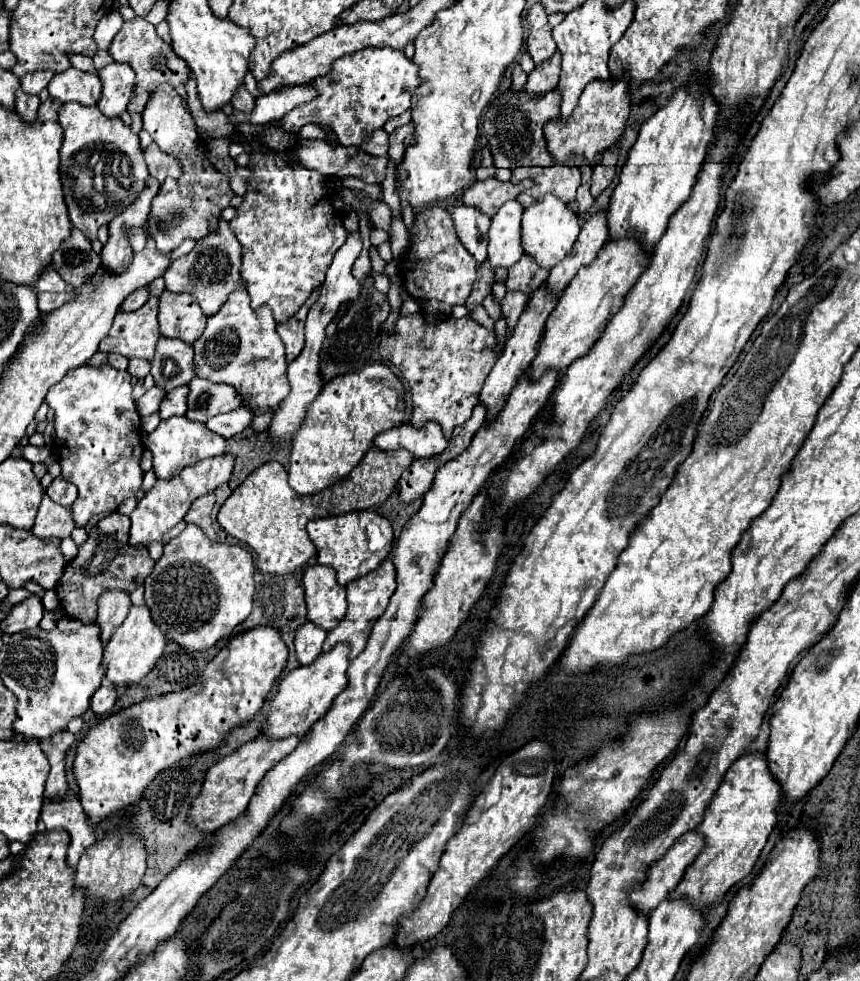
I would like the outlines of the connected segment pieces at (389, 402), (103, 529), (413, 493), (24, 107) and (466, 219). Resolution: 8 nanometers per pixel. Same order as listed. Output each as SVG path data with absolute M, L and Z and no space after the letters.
M368 363L360 371L352 371L340 377L334 377L334 381L328 381L320 395L312 401L308 407L304 425L296 433L292 441L292 455L290 455L290 487L298 495L314 495L322 489L338 483L344 479L360 461L362 457L372 449L372 441L378 433L394 429L404 423L406 417L406 401L404 401L404 385L402 381L382 363Z
M112 513L110 517L100 519L88 533L88 541L78 547L78 555L72 563L66 565L64 575L58 583L58 599L64 613L82 623L96 621L98 597L110 589L122 589L132 593L136 587L144 585L144 579L154 569L154 561L148 555L148 549L134 549L128 543L130 519L122 513Z
M440 455L438 457L430 457L430 459L418 459L414 461L400 477L398 485L400 485L400 501L402 503L412 503L416 499L422 499L424 493L428 493L428 489L432 487L434 481L434 473L440 467Z
M18 93L16 97L16 107L14 111L18 113L18 117L24 121L24 123L34 123L38 117L38 105L40 105L40 99L38 97L32 97L32 95L26 95L26 93Z
M450 207L448 213L454 219L456 233L462 241L462 245L474 255L474 259L480 263L486 261L486 245L488 245L488 227L490 227L490 217L482 215L474 207Z

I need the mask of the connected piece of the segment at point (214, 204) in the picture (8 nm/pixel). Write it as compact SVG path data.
M164 83L154 91L154 95L150 97L142 113L142 119L144 119L144 129L152 135L154 143L158 143L162 151L176 157L182 165L180 179L166 179L160 185L158 195L152 201L152 209L146 225L148 233L156 241L158 251L172 253L186 239L198 241L206 237L210 219L220 217L220 213L234 199L234 191L230 189L230 179L210 163L206 143L198 137L194 119L172 85Z

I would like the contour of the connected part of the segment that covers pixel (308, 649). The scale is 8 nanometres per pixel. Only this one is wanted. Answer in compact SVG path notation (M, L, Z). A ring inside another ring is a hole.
M304 623L296 631L296 639L294 639L298 661L302 665L310 665L322 653L324 639L326 639L326 631L324 629L318 629L314 623Z

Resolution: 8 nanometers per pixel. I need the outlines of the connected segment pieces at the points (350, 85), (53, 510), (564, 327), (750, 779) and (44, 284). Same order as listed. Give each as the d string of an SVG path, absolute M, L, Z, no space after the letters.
M366 47L362 51L336 59L328 75L310 81L318 97L286 113L286 117L278 119L278 127L286 133L298 135L304 125L314 123L334 131L340 145L360 147L362 141L370 137L370 133L374 133L376 129L382 129L390 117L396 117L410 109L410 99L418 83L418 67L410 59L406 59L402 51L390 47Z
M44 495L38 515L36 515L36 525L32 527L32 533L40 539L66 539L70 537L74 529L74 521L70 515L70 507L62 507L54 503L48 495Z
M634 239L606 241L600 249L596 261L578 271L574 281L560 295L554 311L550 313L544 329L544 337L538 347L538 355L528 369L530 381L538 381L546 371L562 371L566 365L584 357L594 341L602 335L608 319L622 307L622 301L630 287L636 283L638 275L648 267L650 257L642 253L642 247Z
M766 751L746 753L734 761L722 779L722 785L716 789L702 823L696 827L696 831L706 839L706 849L686 869L684 879L670 897L686 895L700 911L712 903L718 903L734 883L742 881L752 871L768 835L778 821L780 801L782 785L768 769Z
M46 269L34 287L36 291L54 291L54 293L64 293L68 289L66 281L62 281L62 277L54 273L54 269Z

